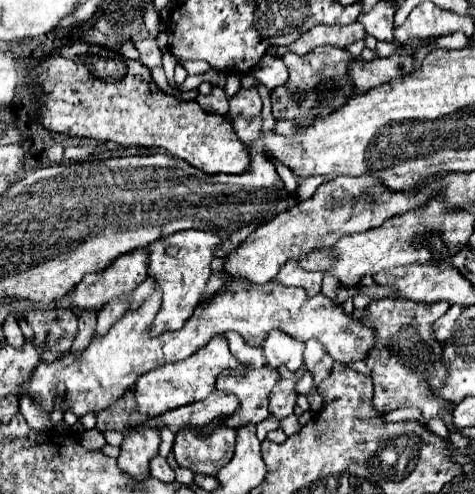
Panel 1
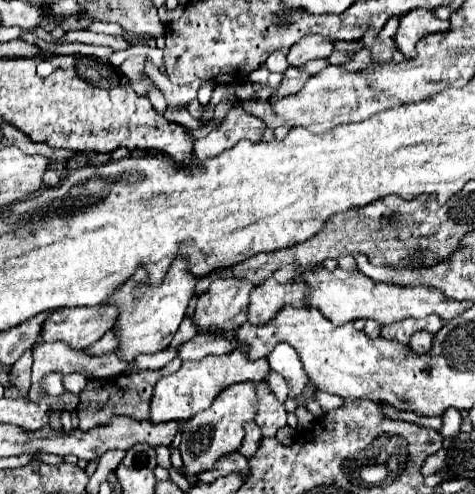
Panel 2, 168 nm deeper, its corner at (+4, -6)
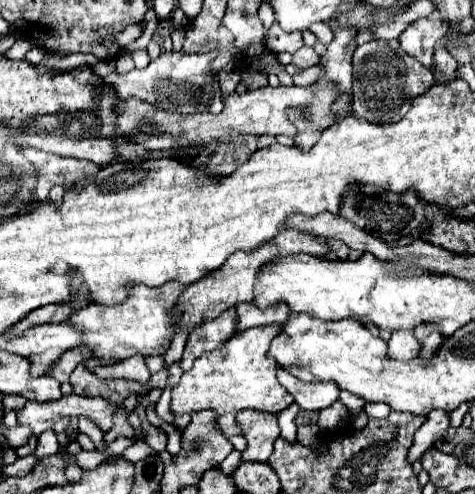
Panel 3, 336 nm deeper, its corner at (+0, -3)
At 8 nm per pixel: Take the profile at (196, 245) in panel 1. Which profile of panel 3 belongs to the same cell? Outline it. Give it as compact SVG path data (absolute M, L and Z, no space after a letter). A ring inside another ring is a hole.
M165 282L159 288L135 288L129 290L129 296L123 304L105 306L91 302L81 310L71 312L67 322L83 332L81 346L89 348L91 356L99 358L101 364L113 364L135 354L145 358L163 356L175 334L175 320L169 316L169 312L175 310L183 288L185 286L177 282Z

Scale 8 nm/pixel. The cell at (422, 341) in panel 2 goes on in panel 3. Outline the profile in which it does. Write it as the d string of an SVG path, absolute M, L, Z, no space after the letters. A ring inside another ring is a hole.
M393 332L387 340L387 356L391 360L411 360L419 354L419 342L413 332Z

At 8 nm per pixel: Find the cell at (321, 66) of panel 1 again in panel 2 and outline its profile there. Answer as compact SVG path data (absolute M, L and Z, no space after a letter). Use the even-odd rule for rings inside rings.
M287 67L285 73L283 73L283 81L281 81L281 85L277 87L277 93L275 93L269 101L275 103L277 99L281 99L281 97L285 97L285 95L289 95L289 93L297 93L297 89L301 89L305 81L307 81L307 73L303 73L303 71L297 69L297 67Z

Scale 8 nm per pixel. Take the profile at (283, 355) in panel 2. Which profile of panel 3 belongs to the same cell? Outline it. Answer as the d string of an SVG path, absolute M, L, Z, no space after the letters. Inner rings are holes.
M283 368L277 372L277 380L281 382L281 386L285 386L293 394L295 402L303 410L319 412L331 406L339 398L339 388L331 380L329 382L301 382L299 378L295 378L291 372Z

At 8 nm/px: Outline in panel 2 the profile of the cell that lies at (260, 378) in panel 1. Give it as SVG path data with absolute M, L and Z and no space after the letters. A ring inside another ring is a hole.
M243 381L229 385L223 389L211 403L209 409L197 413L191 417L185 427L183 427L183 441L181 441L181 457L183 457L183 473L187 477L195 477L199 471L207 471L213 467L213 463L235 451L243 437L245 437L245 423L255 421L255 411L257 411L257 383L255 381Z

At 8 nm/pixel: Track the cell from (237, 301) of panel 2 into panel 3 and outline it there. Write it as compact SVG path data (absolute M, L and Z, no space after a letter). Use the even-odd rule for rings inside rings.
M229 308L227 312L219 314L215 320L195 328L187 338L187 346L181 358L181 368L187 372L193 366L193 362L199 356L203 356L203 352L211 352L223 346L235 334L235 326L237 326L237 312L235 308Z

